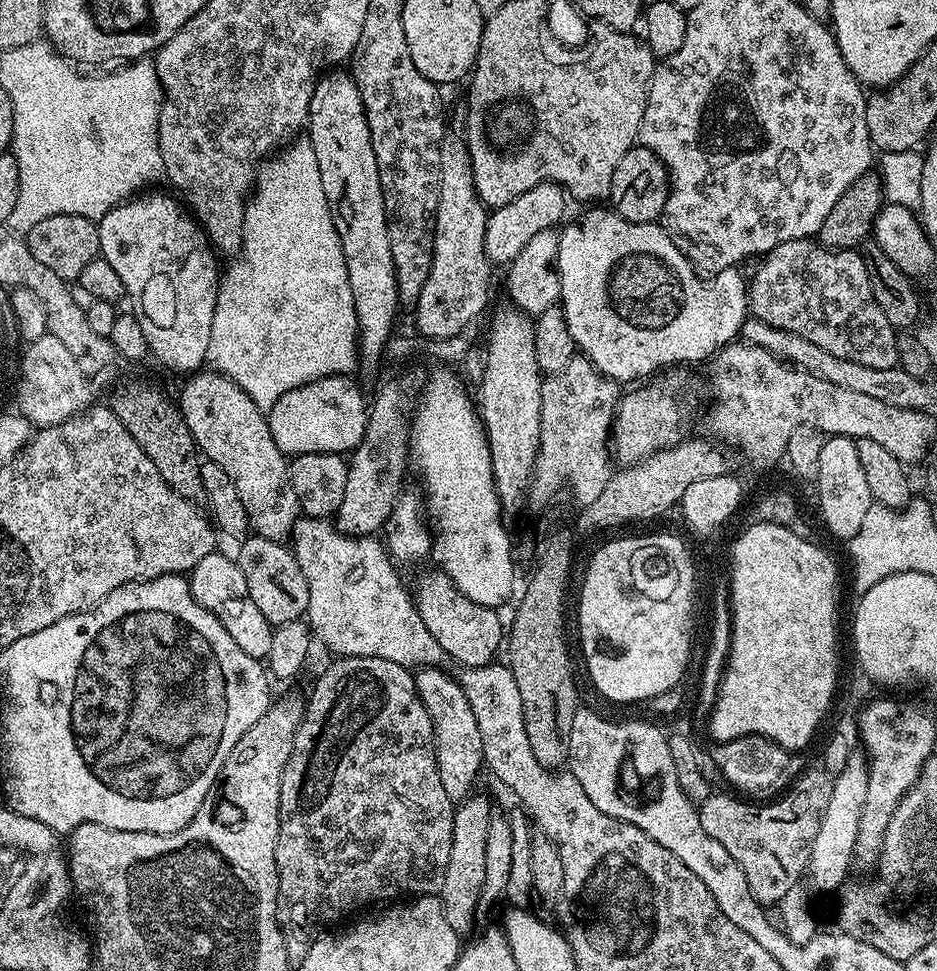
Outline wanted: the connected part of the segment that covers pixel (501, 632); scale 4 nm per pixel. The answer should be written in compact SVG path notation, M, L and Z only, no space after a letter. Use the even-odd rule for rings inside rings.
M436 570L426 573L417 582L414 599L422 622L426 622L426 630L434 634L434 642L442 646L449 661L457 660L460 668L477 668L497 659L496 651L499 648L501 651L506 640L506 624L500 621L501 613L497 609L470 602L447 574Z

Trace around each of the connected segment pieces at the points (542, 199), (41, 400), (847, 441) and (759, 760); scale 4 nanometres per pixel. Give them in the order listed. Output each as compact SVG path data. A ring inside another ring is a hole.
M547 180L526 190L526 194L518 194L514 202L506 202L506 206L495 209L489 215L486 226L486 254L489 260L496 266L511 264L518 254L522 254L522 246L526 246L534 234L542 234L542 230L547 228L556 228L565 219L563 216L568 204L570 200L564 189Z
M46 334L31 341L25 348L28 349L19 361L24 372L27 372L23 382L23 407L19 415L25 416L29 424L33 426L61 424L71 416L79 416L93 403L93 381L78 366L78 362L74 362L74 354L70 354L70 350L66 350L66 346L58 342L58 338Z
M828 436L822 446L822 458L818 458L818 478L814 481L814 488L817 488L820 493L818 494L818 510L820 516L824 519L824 524L828 527L828 532L832 536L837 536L841 542L847 542L854 538L854 534L858 534L858 526L862 526L862 518L866 518L866 510L870 510L870 506L873 504L873 498L870 494L870 486L866 486L866 473L862 470L862 462L858 462L858 450L856 449L856 441L850 436Z
M739 736L733 740L717 743L715 747L712 760L716 763L717 770L724 775L726 783L733 784L737 788L735 789L737 793L745 792L740 794L748 798L779 797L802 771L800 760L796 757L799 755L783 748L781 744L775 744L765 736Z

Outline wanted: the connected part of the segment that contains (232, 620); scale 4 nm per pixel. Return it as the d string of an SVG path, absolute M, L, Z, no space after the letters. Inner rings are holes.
M217 550L206 554L206 558L202 558L202 562L198 562L192 568L190 573L192 597L203 608L210 610L222 622L222 626L226 626L226 634L230 634L230 638L234 638L234 642L238 642L238 647L246 650L246 654L250 654L250 658L263 661L270 654L270 638L274 626L262 615L262 610L258 610L258 606L254 606L254 598L250 598L250 590L246 587L246 574L242 574L239 563L233 557L231 560L230 557L223 556L222 552Z

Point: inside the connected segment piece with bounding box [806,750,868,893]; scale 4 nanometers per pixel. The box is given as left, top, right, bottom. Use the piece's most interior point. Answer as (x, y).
(833, 849)

